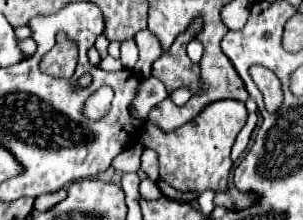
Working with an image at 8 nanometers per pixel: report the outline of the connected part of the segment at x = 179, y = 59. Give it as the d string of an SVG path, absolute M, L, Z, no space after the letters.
M194 18L186 32L182 32L174 44L164 52L162 58L158 58L152 64L152 76L156 76L160 82L168 84L168 90L174 92L176 88L190 88L192 94L202 92L202 78L200 78L200 66L192 64L186 56L186 46L190 40L196 38L196 34L202 30L202 18Z

